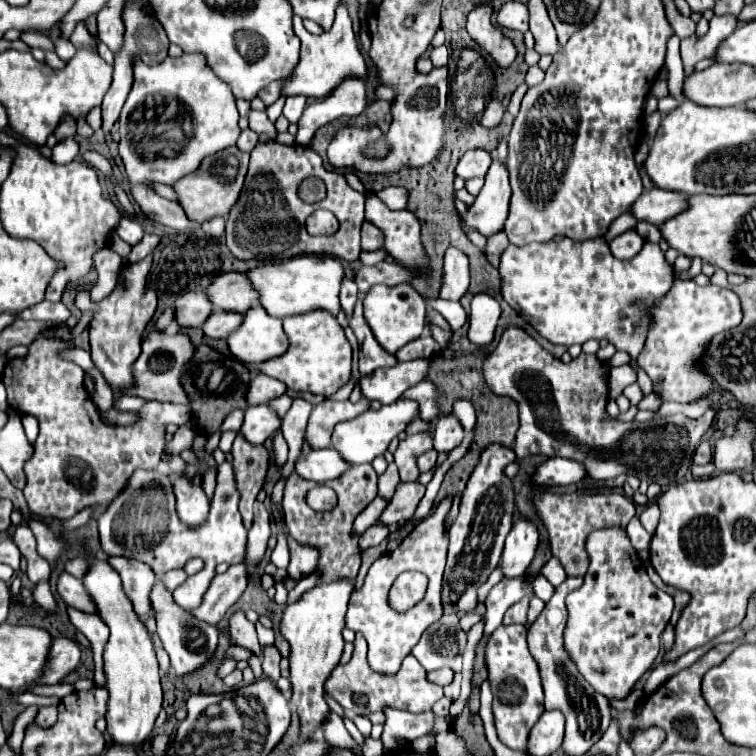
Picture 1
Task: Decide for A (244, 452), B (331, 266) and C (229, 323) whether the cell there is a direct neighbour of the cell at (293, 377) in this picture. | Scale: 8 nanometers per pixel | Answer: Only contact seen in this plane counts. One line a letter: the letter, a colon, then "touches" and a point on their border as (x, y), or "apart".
A: apart
B: touches (310, 311)
C: apart

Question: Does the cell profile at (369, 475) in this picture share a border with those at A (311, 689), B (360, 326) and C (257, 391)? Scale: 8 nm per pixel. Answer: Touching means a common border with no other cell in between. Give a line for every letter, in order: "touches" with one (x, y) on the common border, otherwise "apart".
A: touches (338, 578)
B: apart
C: apart

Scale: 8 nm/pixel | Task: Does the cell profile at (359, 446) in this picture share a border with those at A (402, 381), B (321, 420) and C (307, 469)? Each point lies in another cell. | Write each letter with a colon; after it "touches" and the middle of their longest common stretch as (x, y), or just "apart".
A: touches (391, 402)
B: touches (344, 421)
C: touches (340, 455)

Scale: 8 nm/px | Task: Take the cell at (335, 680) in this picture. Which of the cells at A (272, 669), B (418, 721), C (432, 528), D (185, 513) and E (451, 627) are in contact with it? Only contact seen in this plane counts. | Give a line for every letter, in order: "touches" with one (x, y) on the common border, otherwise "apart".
A: apart
B: touches (404, 710)
C: touches (371, 666)
D: apart
E: touches (419, 662)

